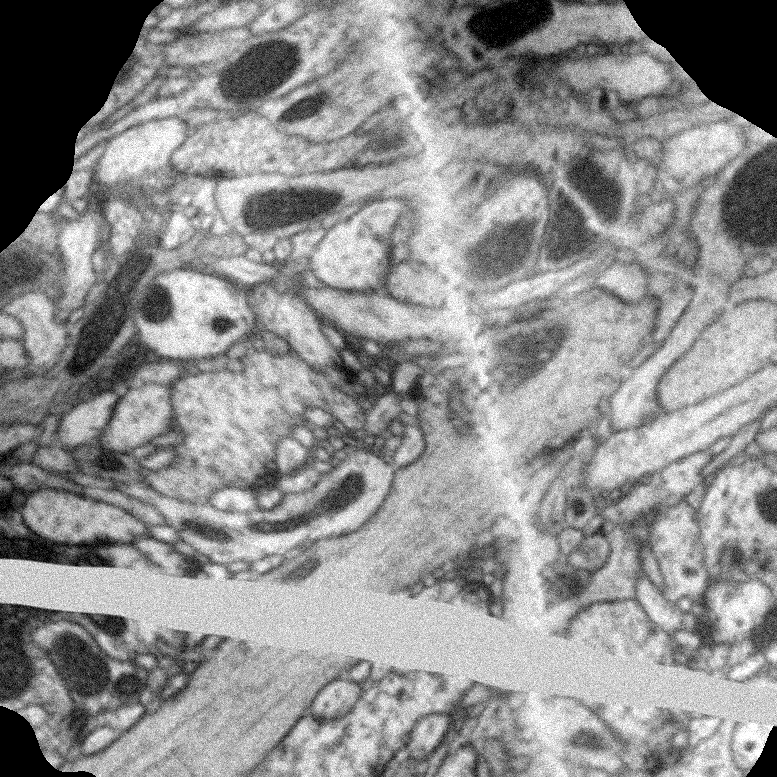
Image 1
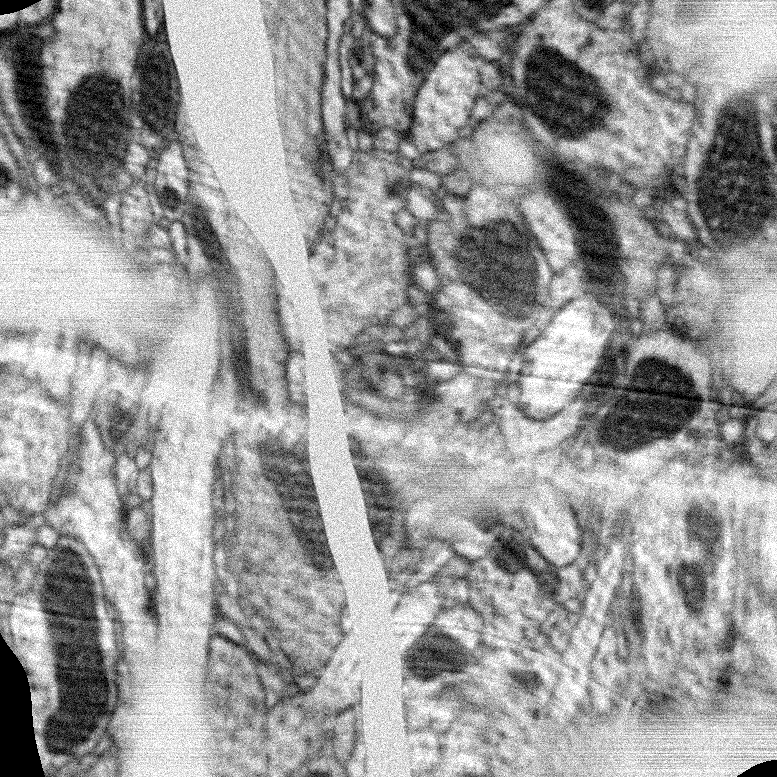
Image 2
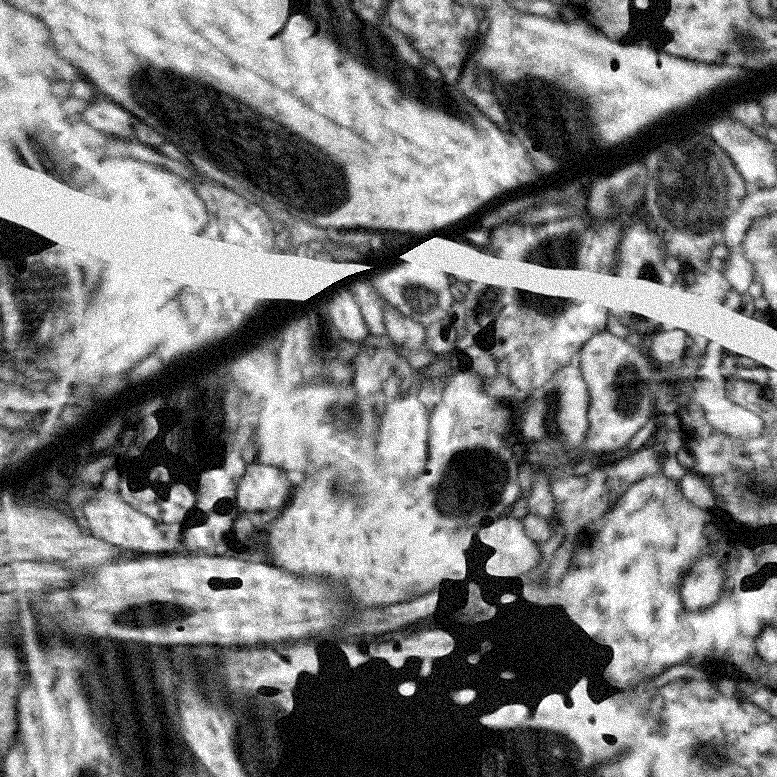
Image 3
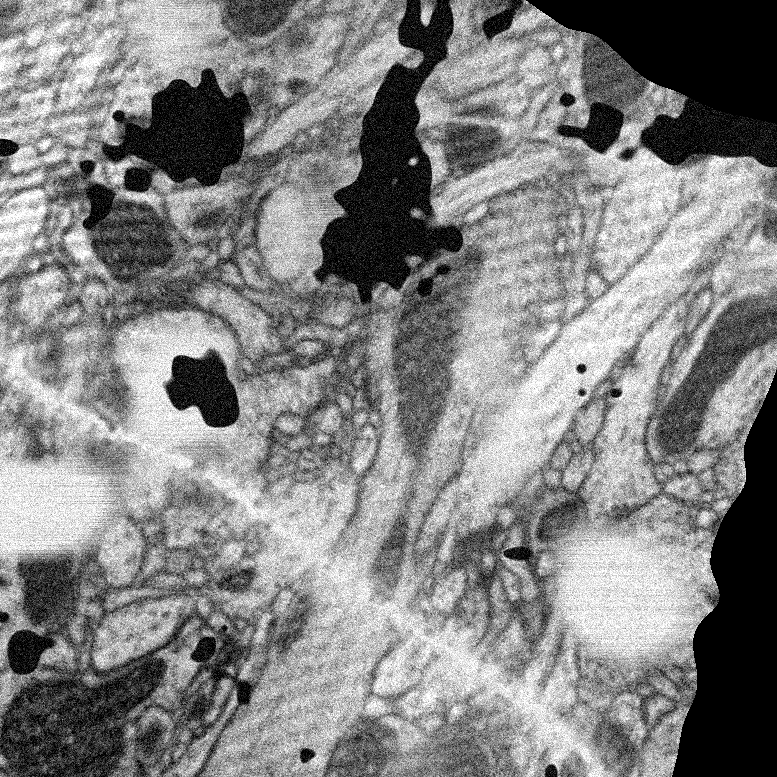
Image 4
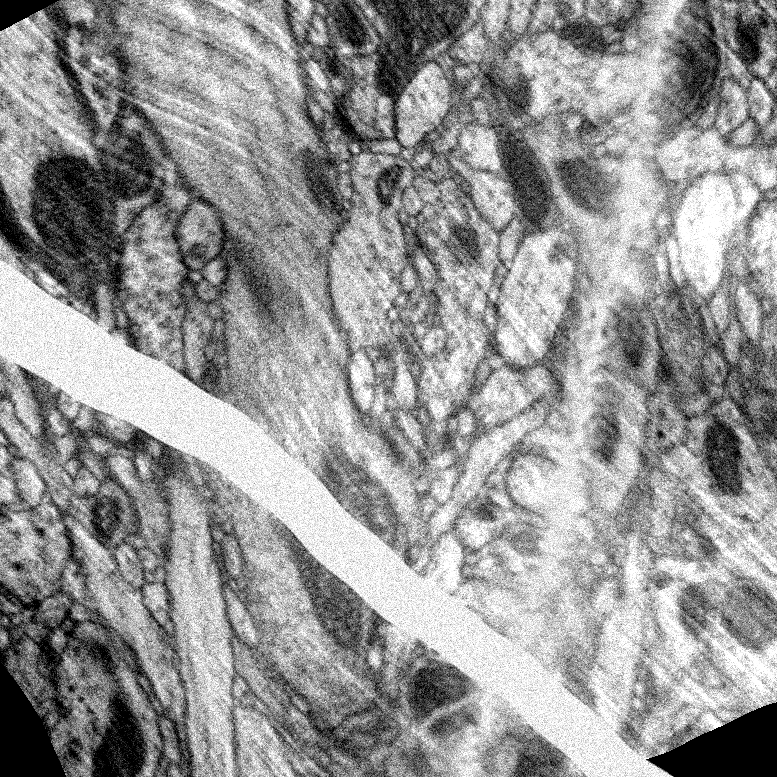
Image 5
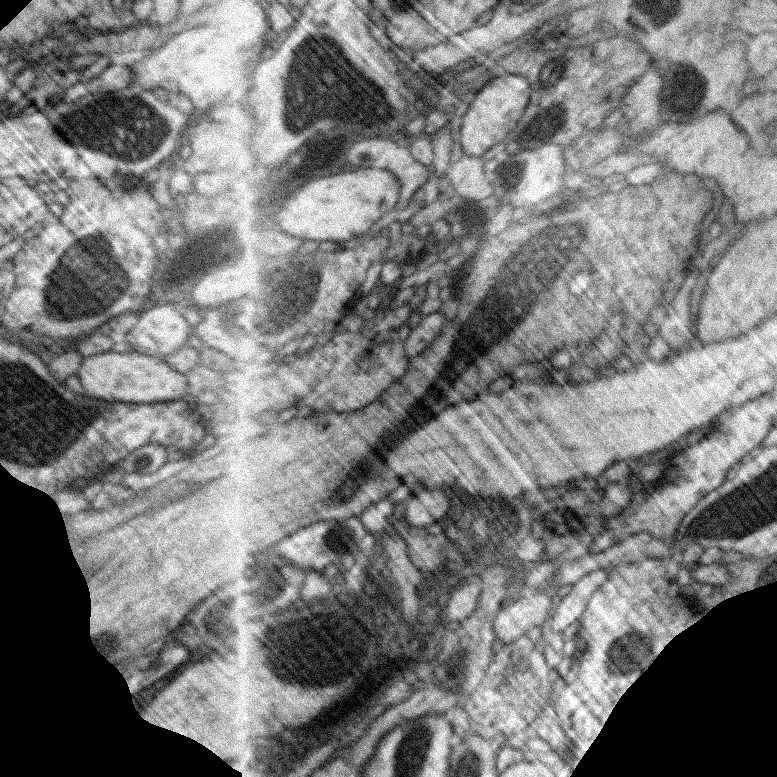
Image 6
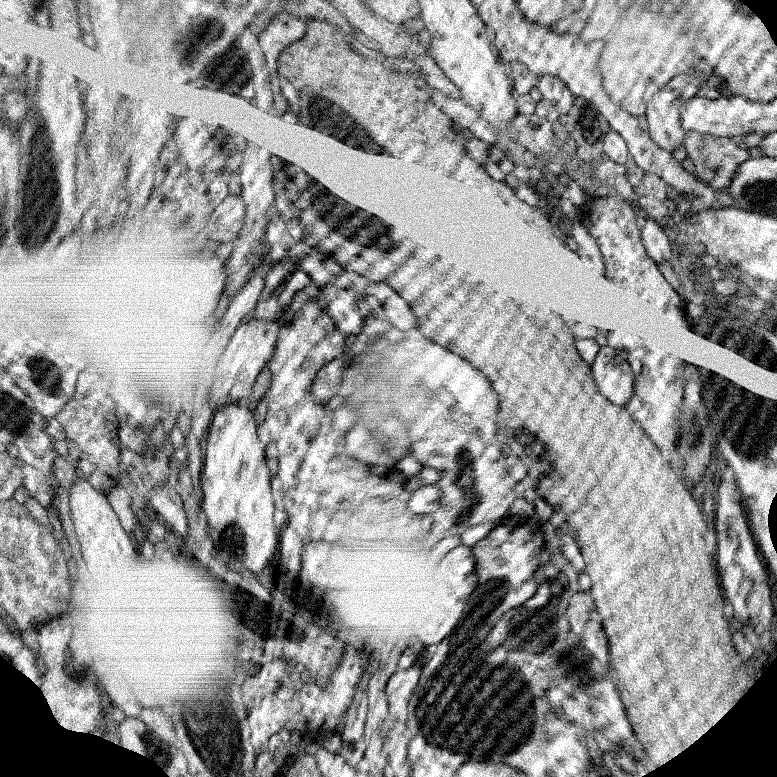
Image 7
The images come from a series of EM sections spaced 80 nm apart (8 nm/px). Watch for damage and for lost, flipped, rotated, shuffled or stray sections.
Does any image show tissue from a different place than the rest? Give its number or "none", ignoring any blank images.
3

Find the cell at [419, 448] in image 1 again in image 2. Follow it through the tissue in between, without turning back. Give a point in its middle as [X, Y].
[299, 371]

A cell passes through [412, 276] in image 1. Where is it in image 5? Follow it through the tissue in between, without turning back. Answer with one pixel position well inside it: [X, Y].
[479, 523]

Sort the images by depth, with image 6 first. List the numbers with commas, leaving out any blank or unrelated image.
6, 2, 4, 5, 7, 1

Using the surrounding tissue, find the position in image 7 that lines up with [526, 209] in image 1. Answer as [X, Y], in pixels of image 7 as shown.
[193, 130]

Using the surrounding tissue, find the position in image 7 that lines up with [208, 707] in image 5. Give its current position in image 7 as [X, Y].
[447, 2]

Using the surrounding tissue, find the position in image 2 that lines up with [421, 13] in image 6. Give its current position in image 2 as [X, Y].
[668, 528]

